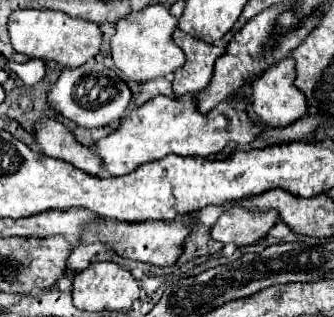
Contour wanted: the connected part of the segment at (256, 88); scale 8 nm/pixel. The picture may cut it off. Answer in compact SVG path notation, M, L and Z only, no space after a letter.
M283 58L277 64L273 64L269 70L265 70L261 76L257 76L251 86L251 98L253 98L253 110L257 116L269 124L269 126L289 126L303 114L307 114L307 100L301 90L295 86L297 70L295 70L295 60L293 58Z

